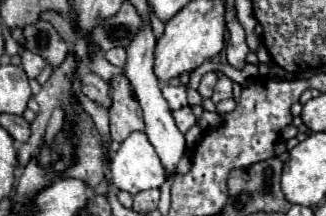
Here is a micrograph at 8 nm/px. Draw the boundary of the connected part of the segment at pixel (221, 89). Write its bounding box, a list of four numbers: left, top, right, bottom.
[211,77,233,103]

